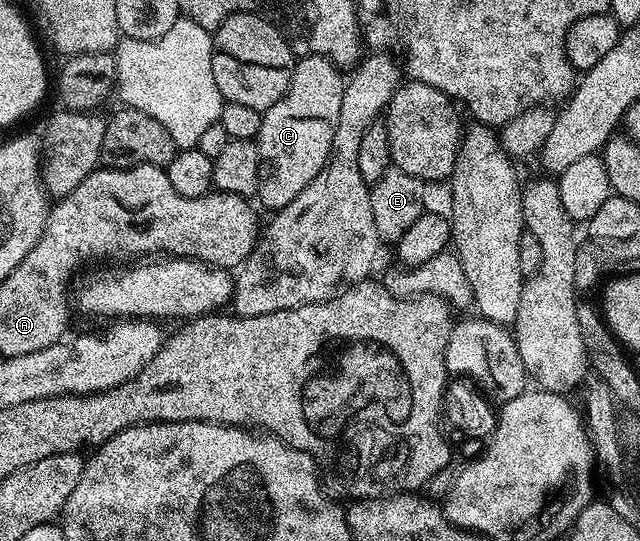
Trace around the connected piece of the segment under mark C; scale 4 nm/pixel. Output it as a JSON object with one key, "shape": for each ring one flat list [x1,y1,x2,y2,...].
{"shape":[[308,54,295,63,295,71,287,89,287,95,273,108,262,111,259,143,260,198,271,212,285,208,309,184,313,176,325,168,333,144,333,132,337,132,337,116,341,113,341,96,345,78,340,67,320,54]]}

